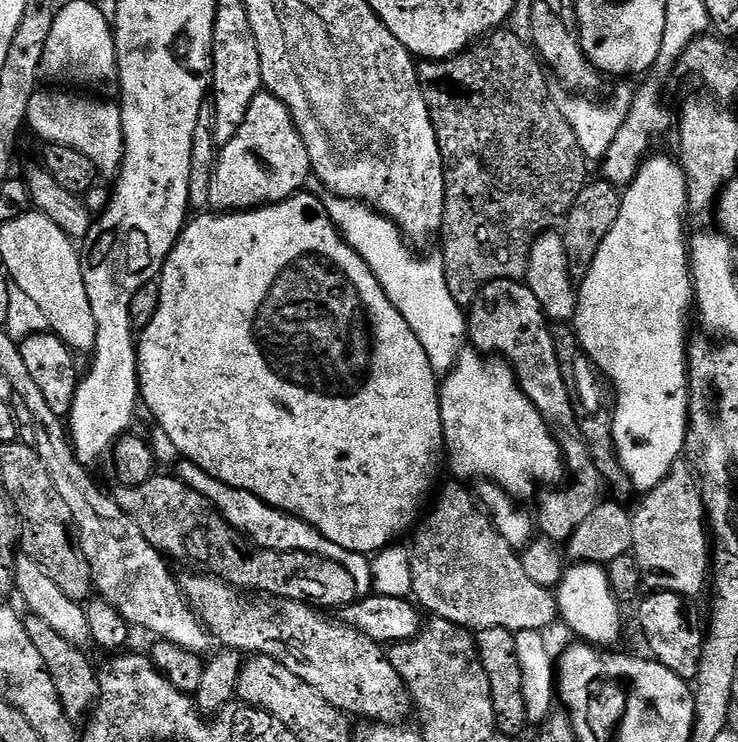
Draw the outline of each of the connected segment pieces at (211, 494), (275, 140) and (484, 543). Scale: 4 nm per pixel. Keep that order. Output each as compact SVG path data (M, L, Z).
M181 459L176 464L174 472L182 483L189 484L191 488L198 490L198 494L205 496L223 514L224 520L230 522L230 526L234 526L243 536L248 537L256 547L279 552L305 552L321 556L330 562L338 562L338 566L342 566L350 573L350 578L354 578L357 597L363 598L369 595L370 560L365 553L342 550L342 546L334 546L334 542L330 542L330 538L326 538L321 532L314 530L314 526L310 526L297 516L291 516L288 512L283 512L262 502L246 490L226 486L226 482L206 474L206 470L202 470L194 462Z
M262 90L250 102L250 108L246 110L244 121L238 126L234 138L230 138L230 142L226 142L219 149L216 169L213 170L213 181L210 182L209 202L220 214L264 208L267 204L277 204L296 195L309 183L312 175L312 163L306 150L306 142L302 142L290 110L271 92Z
M451 483L441 490L432 510L415 529L412 546L408 548L413 599L423 611L428 610L429 615L474 632L494 628L509 629L513 634L526 630L547 631L559 617L555 593L535 585L527 577L519 553L498 534L491 519L479 508L473 493L471 496L463 483Z

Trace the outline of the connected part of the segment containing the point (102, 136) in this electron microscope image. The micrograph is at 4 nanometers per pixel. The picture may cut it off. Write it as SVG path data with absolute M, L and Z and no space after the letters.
M37 90L34 98L30 98L27 123L30 132L32 128L34 135L44 139L45 145L74 146L74 150L86 154L86 158L94 162L101 177L115 177L124 164L124 131L119 103L107 104L88 96L71 96L72 92L68 90L54 91L58 92Z

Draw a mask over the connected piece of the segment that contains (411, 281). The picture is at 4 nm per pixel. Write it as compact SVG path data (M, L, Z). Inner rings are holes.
M319 182L313 183L310 191L313 196L318 198L318 202L322 202L326 214L330 214L332 224L336 227L336 231L344 237L345 244L350 245L362 257L366 266L370 266L370 270L374 274L374 278L378 278L386 298L390 298L390 302L398 310L398 314L402 314L402 318L406 318L410 330L414 330L418 342L422 342L422 350L426 350L426 358L430 358L430 366L438 374L447 374L456 365L456 360L466 344L466 312L461 304L454 302L454 294L450 294L450 290L446 286L443 259L436 255L419 260L408 249L409 241L397 228L395 222L387 220L376 209L369 208L367 204L359 200L344 200L341 196L334 195L325 184Z

